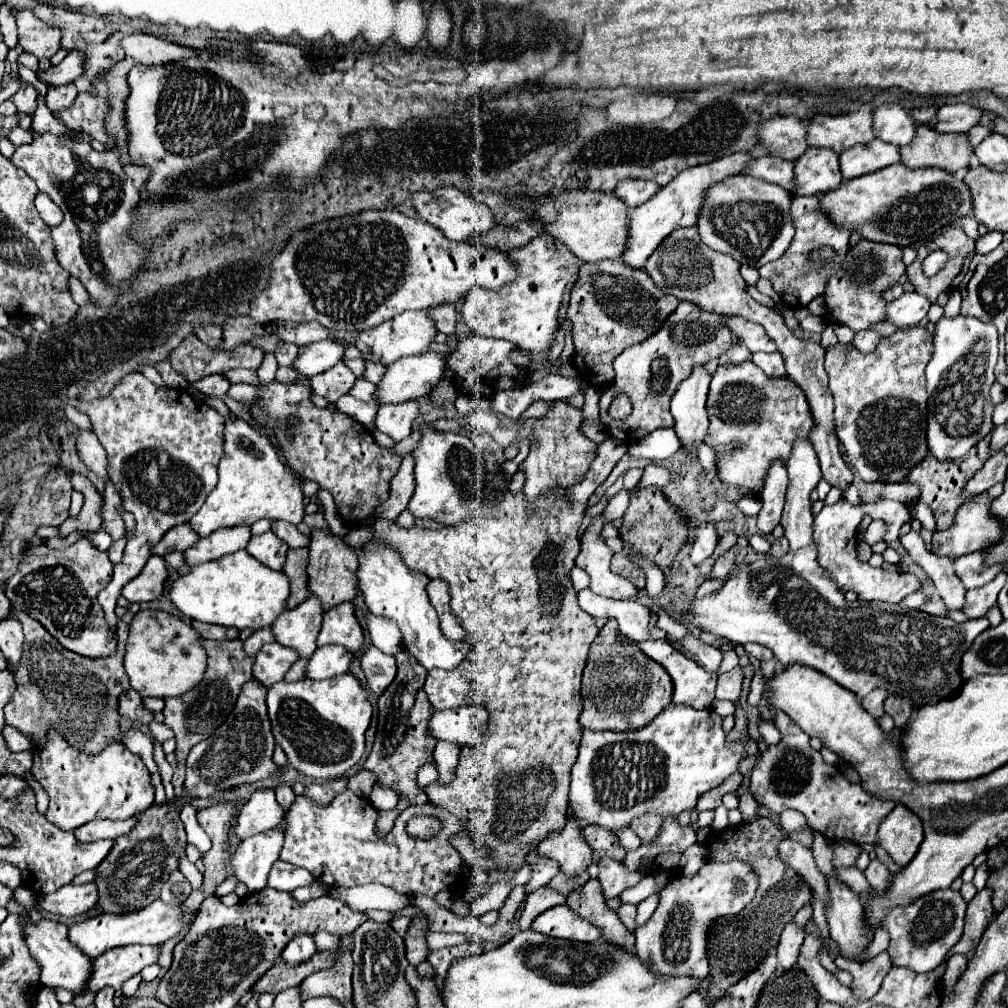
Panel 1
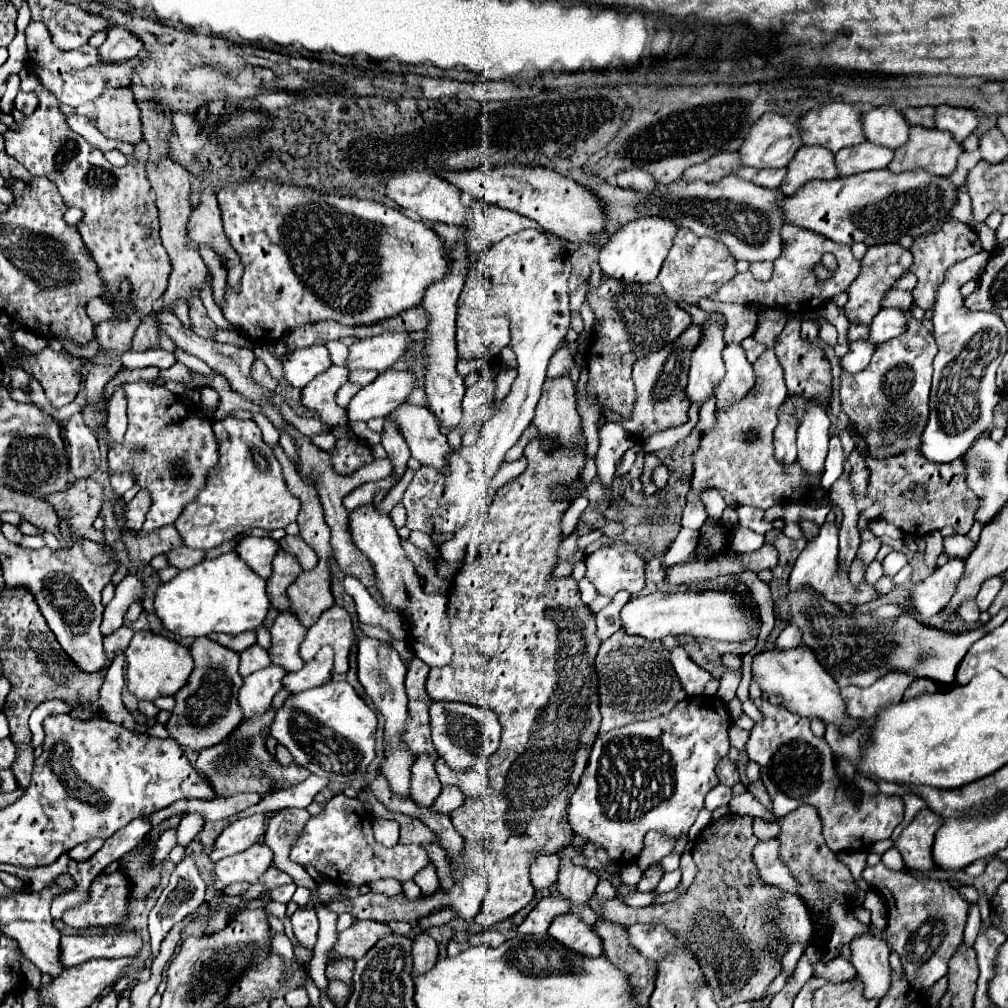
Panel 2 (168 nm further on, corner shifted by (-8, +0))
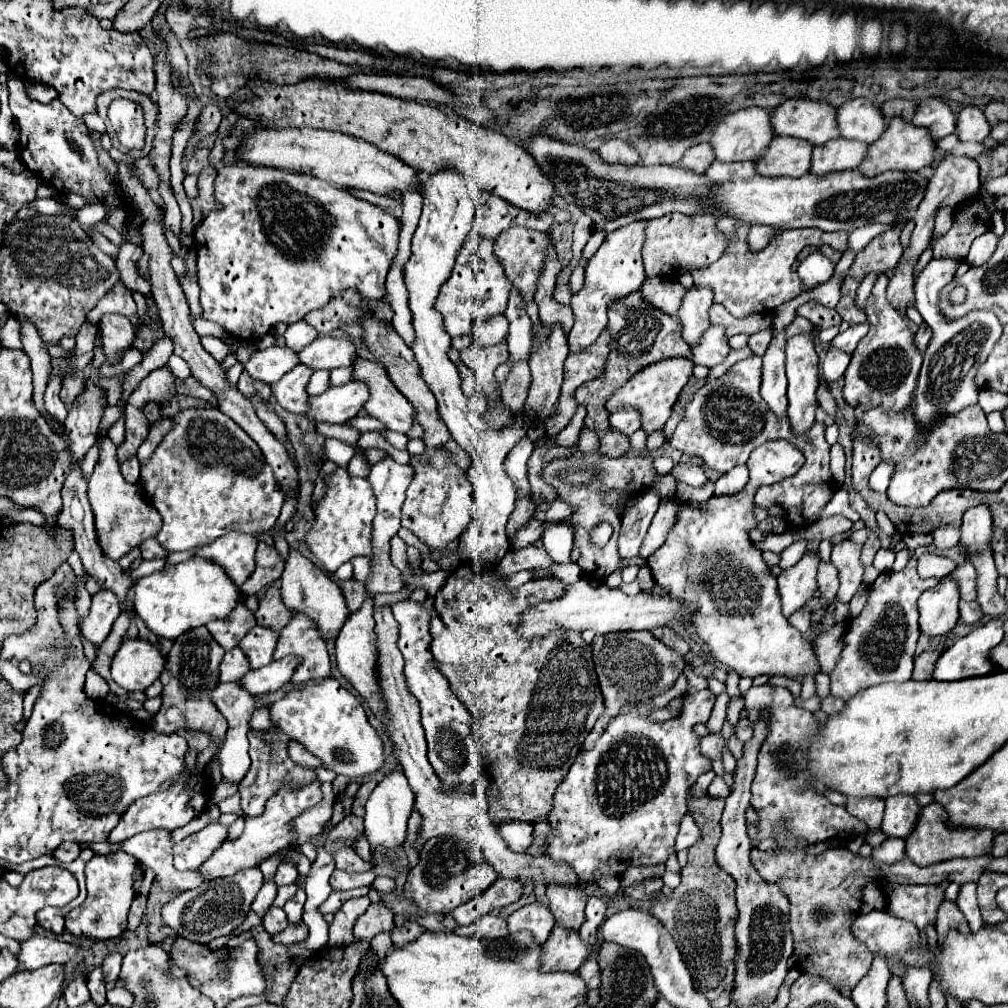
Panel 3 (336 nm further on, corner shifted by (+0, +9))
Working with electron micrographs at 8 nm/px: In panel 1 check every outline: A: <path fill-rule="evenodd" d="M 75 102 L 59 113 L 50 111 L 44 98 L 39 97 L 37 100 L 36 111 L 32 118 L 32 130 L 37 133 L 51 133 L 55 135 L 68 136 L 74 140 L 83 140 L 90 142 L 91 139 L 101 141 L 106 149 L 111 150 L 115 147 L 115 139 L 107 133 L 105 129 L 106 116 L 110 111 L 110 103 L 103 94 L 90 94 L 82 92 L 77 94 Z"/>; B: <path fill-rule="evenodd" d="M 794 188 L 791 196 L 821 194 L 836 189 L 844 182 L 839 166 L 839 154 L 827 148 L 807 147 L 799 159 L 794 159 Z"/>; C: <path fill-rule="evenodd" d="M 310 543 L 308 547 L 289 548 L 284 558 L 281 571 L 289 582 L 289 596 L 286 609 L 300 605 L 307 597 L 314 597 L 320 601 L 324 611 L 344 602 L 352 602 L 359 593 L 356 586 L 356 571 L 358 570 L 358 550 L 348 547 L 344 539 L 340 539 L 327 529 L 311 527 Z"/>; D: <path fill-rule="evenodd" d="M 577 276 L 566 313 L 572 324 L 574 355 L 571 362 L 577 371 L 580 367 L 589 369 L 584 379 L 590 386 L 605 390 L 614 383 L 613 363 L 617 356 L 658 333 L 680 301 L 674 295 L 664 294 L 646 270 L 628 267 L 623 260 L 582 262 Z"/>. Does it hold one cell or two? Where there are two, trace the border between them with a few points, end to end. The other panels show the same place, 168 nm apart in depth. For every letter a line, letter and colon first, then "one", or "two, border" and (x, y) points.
A: two, border (52, 114), (66, 126), (74, 130), (84, 131), (92, 138)
B: one
C: two, border (308, 547), (305, 574), (307, 578), (307, 592), (310, 595)
D: one

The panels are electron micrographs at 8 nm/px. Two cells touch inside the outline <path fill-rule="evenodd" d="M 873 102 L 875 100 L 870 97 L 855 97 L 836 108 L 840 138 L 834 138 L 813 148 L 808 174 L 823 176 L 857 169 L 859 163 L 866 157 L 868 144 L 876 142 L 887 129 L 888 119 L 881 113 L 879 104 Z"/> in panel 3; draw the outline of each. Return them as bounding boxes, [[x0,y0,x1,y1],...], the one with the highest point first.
[[836,97,888,144],[808,137,867,176]]

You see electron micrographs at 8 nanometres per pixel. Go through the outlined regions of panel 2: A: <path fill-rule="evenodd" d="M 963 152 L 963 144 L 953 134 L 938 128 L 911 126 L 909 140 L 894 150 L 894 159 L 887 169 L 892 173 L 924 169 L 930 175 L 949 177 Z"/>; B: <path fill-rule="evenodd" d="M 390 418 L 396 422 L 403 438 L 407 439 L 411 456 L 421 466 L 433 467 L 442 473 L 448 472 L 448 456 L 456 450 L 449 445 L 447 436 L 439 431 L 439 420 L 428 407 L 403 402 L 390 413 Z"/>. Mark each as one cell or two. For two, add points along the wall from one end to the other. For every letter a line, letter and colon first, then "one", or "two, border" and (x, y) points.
A: one
B: one

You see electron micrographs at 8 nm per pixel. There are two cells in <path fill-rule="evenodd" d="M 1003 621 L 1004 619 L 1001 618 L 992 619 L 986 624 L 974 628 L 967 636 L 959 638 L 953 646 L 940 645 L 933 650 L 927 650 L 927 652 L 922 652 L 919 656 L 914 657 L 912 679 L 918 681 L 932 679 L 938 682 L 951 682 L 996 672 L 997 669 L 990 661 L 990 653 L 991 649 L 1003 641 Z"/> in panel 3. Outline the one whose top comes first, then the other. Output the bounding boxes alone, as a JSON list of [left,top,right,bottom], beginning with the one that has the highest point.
[[932,619,1004,682],[912,646,947,681]]

